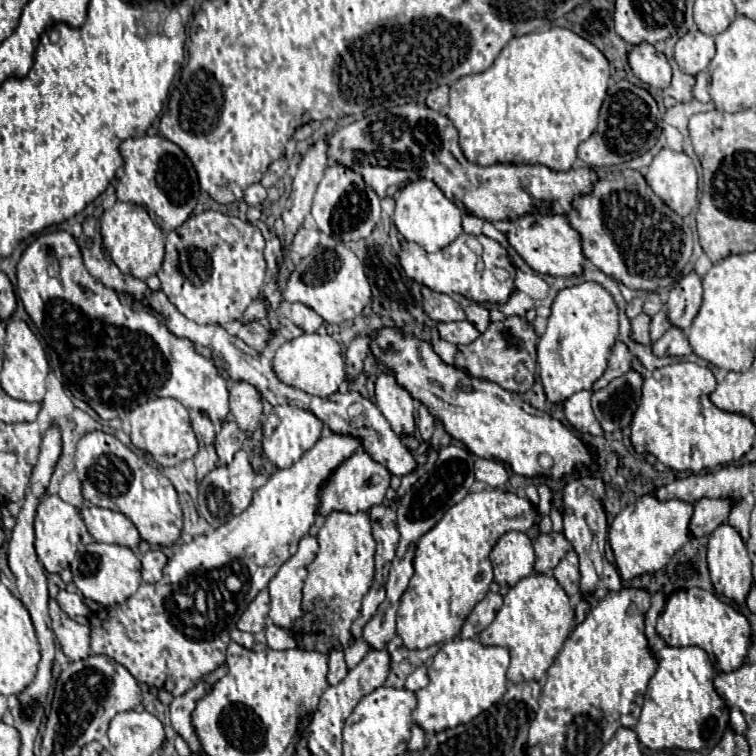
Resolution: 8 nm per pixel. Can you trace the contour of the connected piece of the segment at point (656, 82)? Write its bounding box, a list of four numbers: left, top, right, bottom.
[628,43,672,89]

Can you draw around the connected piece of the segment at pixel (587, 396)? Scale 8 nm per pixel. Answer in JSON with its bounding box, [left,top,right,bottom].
[564,391,604,435]

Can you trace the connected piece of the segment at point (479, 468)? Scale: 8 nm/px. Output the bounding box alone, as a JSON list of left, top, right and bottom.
[474,459,508,487]

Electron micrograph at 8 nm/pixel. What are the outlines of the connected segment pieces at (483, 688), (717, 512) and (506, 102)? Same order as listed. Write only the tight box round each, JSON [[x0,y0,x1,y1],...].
[[412,639,510,731],[690,497,734,537],[448,27,610,171]]

